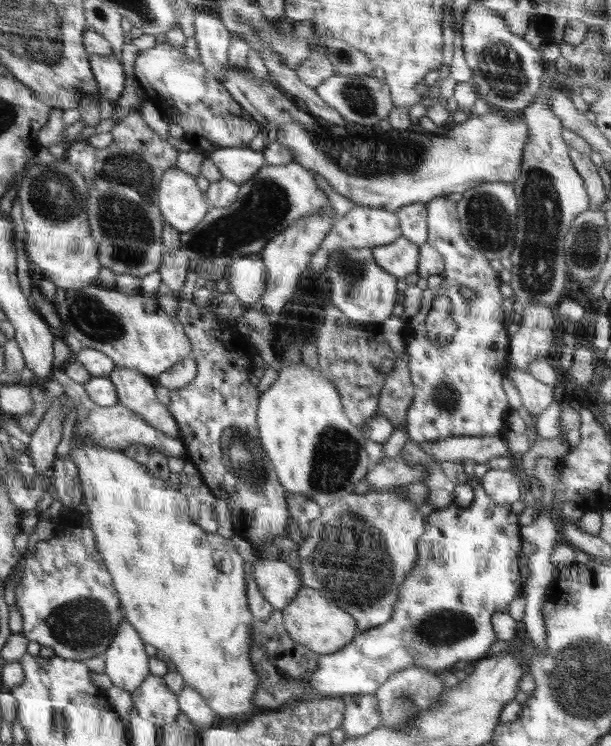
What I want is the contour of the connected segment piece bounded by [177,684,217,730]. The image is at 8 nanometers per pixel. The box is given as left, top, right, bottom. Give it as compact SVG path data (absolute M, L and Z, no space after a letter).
M185 684L177 694L177 702L179 709L190 718L192 725L204 730L214 724L217 714L194 687Z

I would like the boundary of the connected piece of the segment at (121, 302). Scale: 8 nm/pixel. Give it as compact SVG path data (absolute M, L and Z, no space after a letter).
M97 283L65 291L64 301L56 308L62 328L74 334L84 347L103 352L118 366L136 369L149 378L157 377L192 355L182 323L176 317L168 316L156 298L124 294L116 288L103 289Z

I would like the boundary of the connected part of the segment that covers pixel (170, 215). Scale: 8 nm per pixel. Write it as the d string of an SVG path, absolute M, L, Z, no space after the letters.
M176 166L165 170L161 176L157 201L163 220L168 222L172 228L175 228L180 233L187 233L189 230L192 230L210 209L207 198L202 193L200 187L196 185L196 177L180 170Z

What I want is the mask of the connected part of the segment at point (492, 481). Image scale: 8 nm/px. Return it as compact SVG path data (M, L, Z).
M490 469L481 480L481 486L496 504L512 505L521 498L520 482L511 469Z

